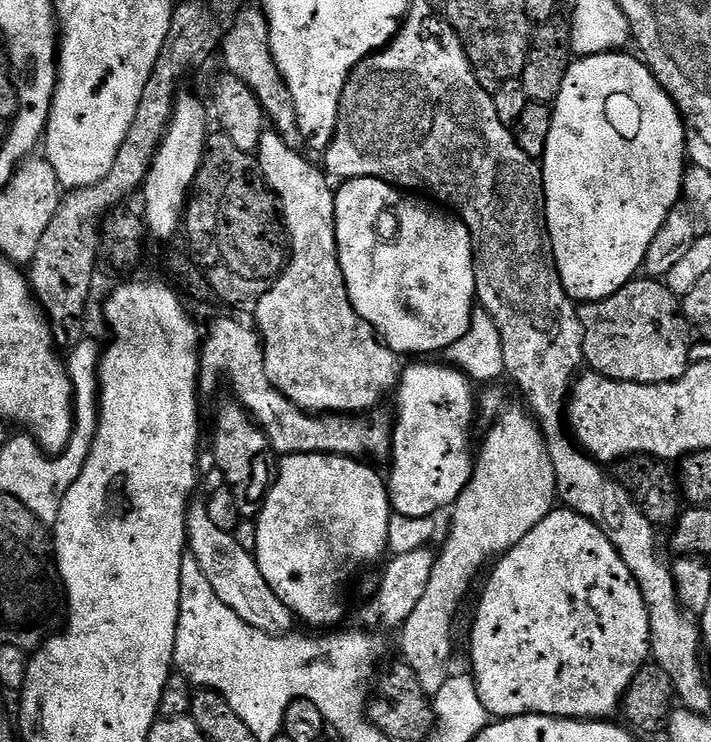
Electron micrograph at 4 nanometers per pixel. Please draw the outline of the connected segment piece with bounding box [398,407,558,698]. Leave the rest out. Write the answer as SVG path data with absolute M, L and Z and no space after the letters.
M523 407L507 408L495 417L496 425L489 430L488 437L484 440L484 449L481 452L479 449L470 482L450 509L452 525L448 528L448 541L445 542L444 549L439 549L436 565L430 574L430 582L426 582L426 594L422 594L418 606L414 606L410 618L406 618L398 632L400 652L404 655L401 656L403 663L408 664L410 670L414 670L422 690L429 698L435 697L436 692L442 690L450 675L448 663L452 660L452 623L455 622L456 611L459 610L460 603L467 598L476 575L509 552L515 544L522 542L522 538L526 538L526 534L530 534L530 530L534 530L534 526L538 526L542 518L554 511L554 505L558 500L554 462L550 462L544 434L540 431L535 415Z

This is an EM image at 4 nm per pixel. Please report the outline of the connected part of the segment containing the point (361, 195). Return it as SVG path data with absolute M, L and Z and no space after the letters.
M374 178L346 180L343 181L339 187L335 189L336 245L338 246L338 254L340 255L344 284L348 287L350 302L354 306L354 310L376 331L376 335L383 340L384 345L386 345L391 352L397 354L403 354L403 352L443 353L445 348L449 348L454 342L458 342L458 338L462 338L462 334L466 334L466 330L472 321L474 305L477 303L476 263L472 257L470 230L465 226L463 220L457 218L455 215L449 214L447 211L441 210L439 207L425 202L423 199L413 198L411 195L405 194L401 189L394 188L392 185L382 182L381 180L375 180Z

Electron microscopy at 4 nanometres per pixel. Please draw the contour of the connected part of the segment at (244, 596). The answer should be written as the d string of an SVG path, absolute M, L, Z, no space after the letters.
M189 503L186 513L188 517L186 548L191 556L198 558L198 566L202 574L206 574L206 582L210 582L214 594L218 594L218 598L222 598L222 602L230 606L230 610L234 610L238 618L242 618L242 622L271 636L291 633L292 624L294 625L292 611L284 605L282 598L278 598L278 594L274 594L270 582L266 582L262 570L256 565L255 555L249 549L247 552L235 540L237 537L233 533L223 532L218 530L218 526L214 526L207 503L196 503Z

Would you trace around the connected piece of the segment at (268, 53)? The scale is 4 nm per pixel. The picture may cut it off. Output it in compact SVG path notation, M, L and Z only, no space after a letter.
M245 6L231 21L230 27L224 34L222 56L224 64L231 75L237 76L258 98L265 117L271 127L279 132L282 139L293 146L301 143L300 127L298 126L298 110L294 110L294 98L290 94L290 86L284 81L284 76L274 62L274 54L270 46L270 30L268 20L264 17L263 7Z

